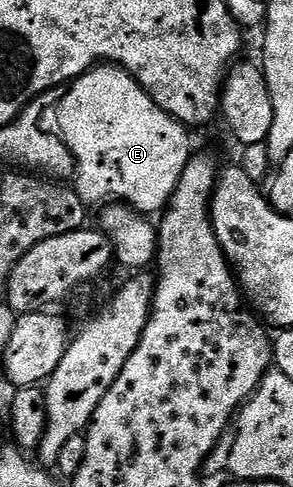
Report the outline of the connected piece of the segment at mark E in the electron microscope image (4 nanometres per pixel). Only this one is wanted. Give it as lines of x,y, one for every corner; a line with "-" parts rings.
112,63
98,64
64,90
61,104
57,107
57,127
77,160
77,194
90,206
124,203
146,215
160,214
168,206
191,156
190,130
159,108
126,69

